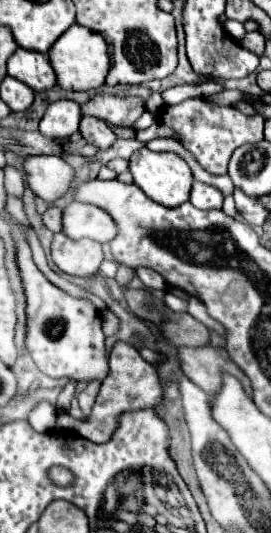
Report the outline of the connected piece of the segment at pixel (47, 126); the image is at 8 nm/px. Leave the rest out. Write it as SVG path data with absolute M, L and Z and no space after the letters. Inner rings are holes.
M57 100L49 104L45 116L41 118L39 130L51 140L67 138L79 130L79 120L81 120L81 108L77 102Z

